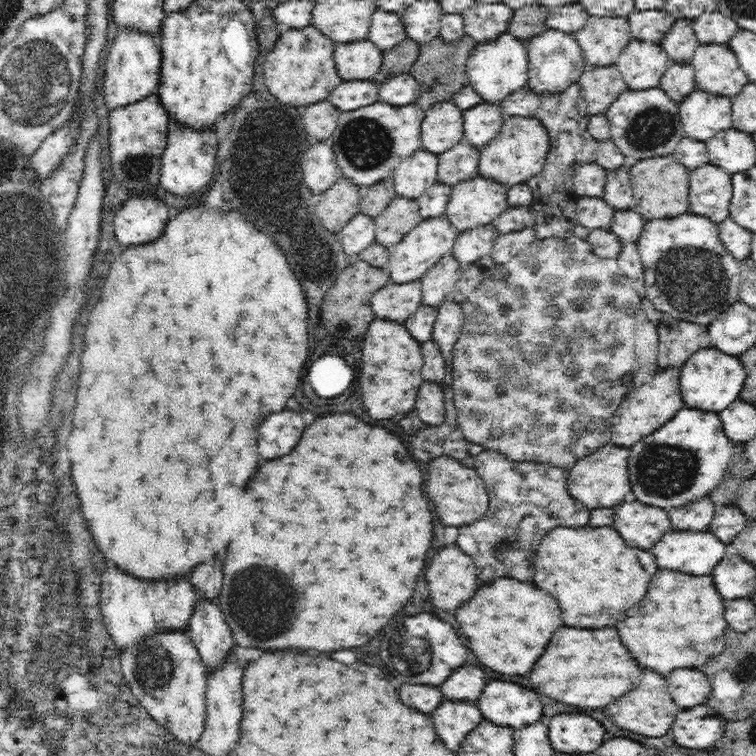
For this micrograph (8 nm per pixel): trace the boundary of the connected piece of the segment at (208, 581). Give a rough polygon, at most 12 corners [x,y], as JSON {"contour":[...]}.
{"contour":[[222,560],[194,566],[190,582],[199,599],[218,601]]}

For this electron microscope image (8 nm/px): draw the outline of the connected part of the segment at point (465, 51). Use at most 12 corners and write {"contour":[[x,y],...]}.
{"contour":[[469,35],[419,45],[408,72],[425,112],[468,84]]}

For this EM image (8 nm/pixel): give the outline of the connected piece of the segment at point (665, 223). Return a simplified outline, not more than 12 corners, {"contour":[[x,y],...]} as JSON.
{"contour":[[645,221],[647,297],[707,326],[739,301],[741,262],[719,225]]}

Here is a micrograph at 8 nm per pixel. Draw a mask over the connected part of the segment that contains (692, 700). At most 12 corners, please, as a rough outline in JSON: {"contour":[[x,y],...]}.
{"contour":[[700,670],[670,674],[668,692],[680,710],[707,702],[710,682]]}

